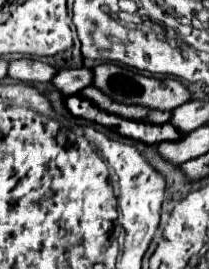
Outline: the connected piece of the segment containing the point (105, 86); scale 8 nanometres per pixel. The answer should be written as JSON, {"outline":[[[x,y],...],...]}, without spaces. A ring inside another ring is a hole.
{"outline":[[[117,64],[95,66],[93,68],[93,86],[99,88],[105,96],[113,98],[115,102],[145,106],[145,108],[153,108],[153,110],[173,110],[175,106],[181,106],[191,100],[191,94],[187,92],[187,88],[173,78],[143,76],[135,70],[129,70],[125,66],[117,66]]]}

